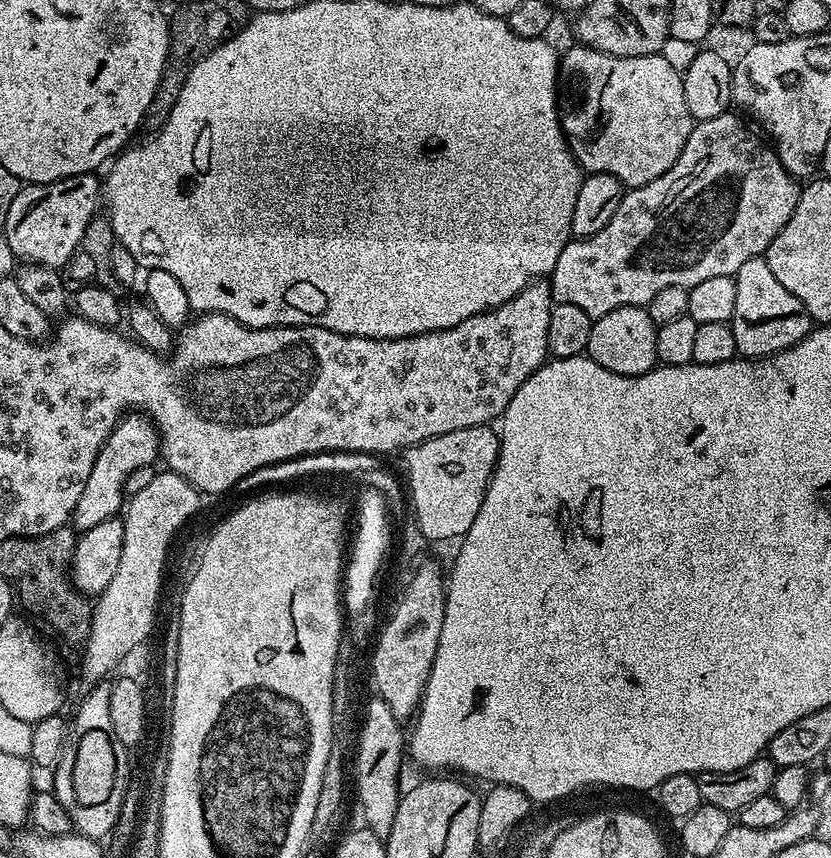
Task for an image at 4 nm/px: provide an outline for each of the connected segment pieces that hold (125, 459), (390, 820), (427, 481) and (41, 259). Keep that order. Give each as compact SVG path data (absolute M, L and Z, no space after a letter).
M140 414L121 415L120 421L98 450L94 470L90 470L90 478L86 478L86 487L82 489L82 495L78 498L78 506L74 506L72 511L71 527L77 533L82 533L98 526L98 522L113 519L126 504L126 478L139 467L155 465L159 453L160 437L151 423Z
M379 698L367 701L363 713L368 717L367 727L364 727L363 743L360 744L360 785L357 799L360 807L365 810L362 824L367 831L372 832L382 841L387 841L390 826L394 826L394 814L398 810L398 802L402 795L400 788L400 763L406 760L406 736L400 733L401 721Z
M479 424L478 426L466 426L462 430L450 430L450 434L438 434L429 440L423 440L420 444L413 444L411 448L403 453L404 456L404 472L408 475L408 492L412 495L412 508L414 511L414 519L425 541L431 540L453 540L459 541L468 531L470 526L474 526L474 518L478 518L478 506L482 506L482 498L488 489L488 483L492 477L492 471L496 469L496 459L500 453L500 437L497 429L492 424Z
M83 172L77 176L45 184L24 184L18 198L14 198L14 203L10 206L10 214L6 214L2 235L10 242L10 250L14 250L17 261L60 270L67 265L76 249L80 247L86 234L86 226L90 226L90 222L97 215L96 207L101 207L101 204L102 180L99 175L91 172Z

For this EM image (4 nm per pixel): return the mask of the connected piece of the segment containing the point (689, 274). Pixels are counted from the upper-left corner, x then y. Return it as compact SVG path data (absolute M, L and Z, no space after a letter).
M727 111L718 118L699 121L693 127L690 138L686 138L686 146L682 146L682 154L678 154L678 162L674 162L674 166L670 166L670 170L666 170L666 174L662 174L662 178L654 178L654 182L646 182L646 186L627 189L622 202L618 202L618 210L614 210L614 218L610 218L610 222L606 222L606 226L602 226L602 230L598 230L598 234L573 238L568 241L562 254L558 254L558 262L550 277L552 298L555 303L573 304L578 306L578 310L586 310L586 314L593 318L610 314L610 310L618 310L622 306L642 308L650 302L650 298L654 298L654 294L658 294L658 290L662 290L666 286L682 286L690 289L706 278L735 276L738 266L742 266L742 262L750 262L750 258L763 256L764 251L770 246L770 242L774 242L774 238L782 230L782 226L786 226L786 222L790 222L790 214L794 214L794 206L798 206L802 188L797 177L791 176L782 166L775 151L763 139L760 141L738 117L732 115L731 111Z

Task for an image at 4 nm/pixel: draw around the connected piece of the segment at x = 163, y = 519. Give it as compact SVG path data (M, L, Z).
M167 470L157 471L152 482L130 496L122 512L122 556L118 558L116 578L95 597L92 604L91 625L82 648L84 657L80 660L76 681L73 684L71 681L71 695L73 692L76 698L83 698L97 684L105 683L109 679L108 671L112 667L115 669L126 652L148 632L160 563L165 562L163 554L173 547L176 531L199 510L200 500L201 493L190 481Z

